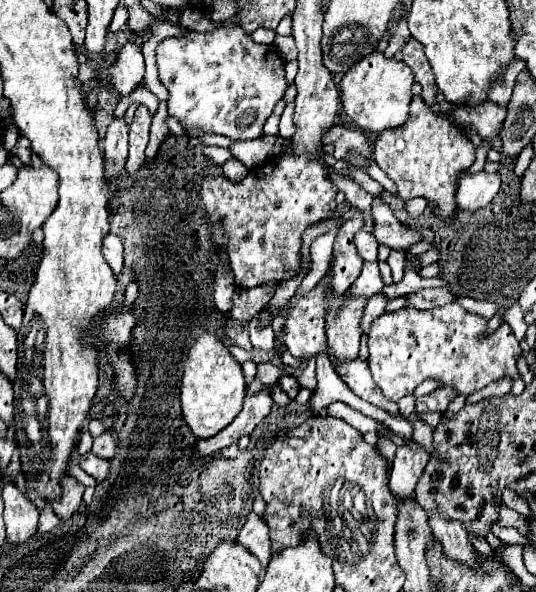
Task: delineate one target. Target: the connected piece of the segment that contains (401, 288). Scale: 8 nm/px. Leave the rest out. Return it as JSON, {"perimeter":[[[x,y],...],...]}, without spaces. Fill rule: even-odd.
{"perimeter":[[[406,259],[402,282],[400,282],[400,284],[384,286],[380,292],[386,292],[386,296],[392,300],[392,298],[398,298],[398,296],[406,296],[406,294],[410,294],[410,292],[418,292],[420,288],[444,287],[447,285],[446,280],[440,276],[420,278],[416,269],[410,266]]]}

